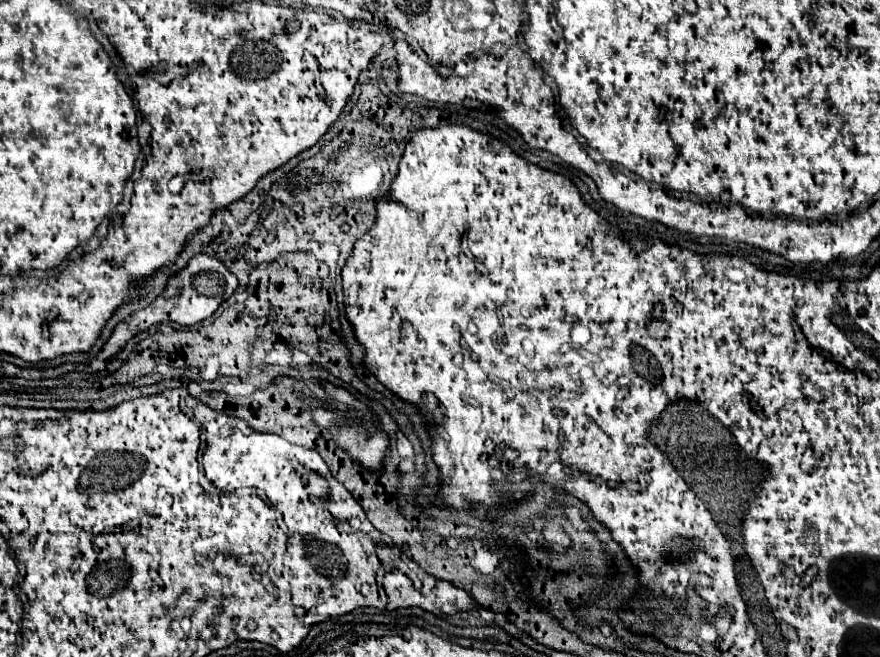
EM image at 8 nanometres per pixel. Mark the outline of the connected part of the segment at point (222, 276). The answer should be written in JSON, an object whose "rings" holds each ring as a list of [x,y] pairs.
{"rings":[[[195,255],[191,257],[189,265],[183,267],[179,273],[171,275],[165,289],[161,291],[161,295],[145,309],[141,311],[135,311],[131,313],[127,319],[123,319],[121,323],[117,323],[117,327],[113,329],[111,337],[107,339],[105,347],[99,351],[99,355],[95,357],[95,361],[91,361],[91,369],[101,369],[103,363],[115,355],[135,333],[139,331],[145,331],[147,327],[155,325],[155,323],[163,323],[163,321],[175,321],[179,325],[195,325],[207,317],[211,317],[217,307],[231,297],[231,293],[237,289],[237,279],[235,275],[231,275],[227,271],[227,267],[219,261],[219,259],[213,259],[213,257],[207,257],[207,255]]]}

